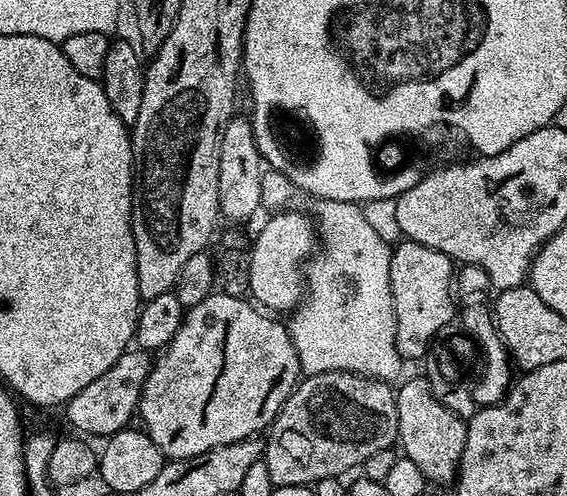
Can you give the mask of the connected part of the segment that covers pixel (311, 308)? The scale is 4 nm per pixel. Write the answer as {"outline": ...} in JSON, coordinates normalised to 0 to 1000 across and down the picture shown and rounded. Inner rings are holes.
{"outline":[[[561,403],[556,413],[552,433],[564,498],[538,534],[536,603],[508,645],[515,698],[533,748],[540,758],[566,750],[633,750],[661,766],[700,768],[713,728],[698,706],[698,633],[688,575],[690,494],[679,492],[670,472],[656,464],[633,413],[591,403]]]}

